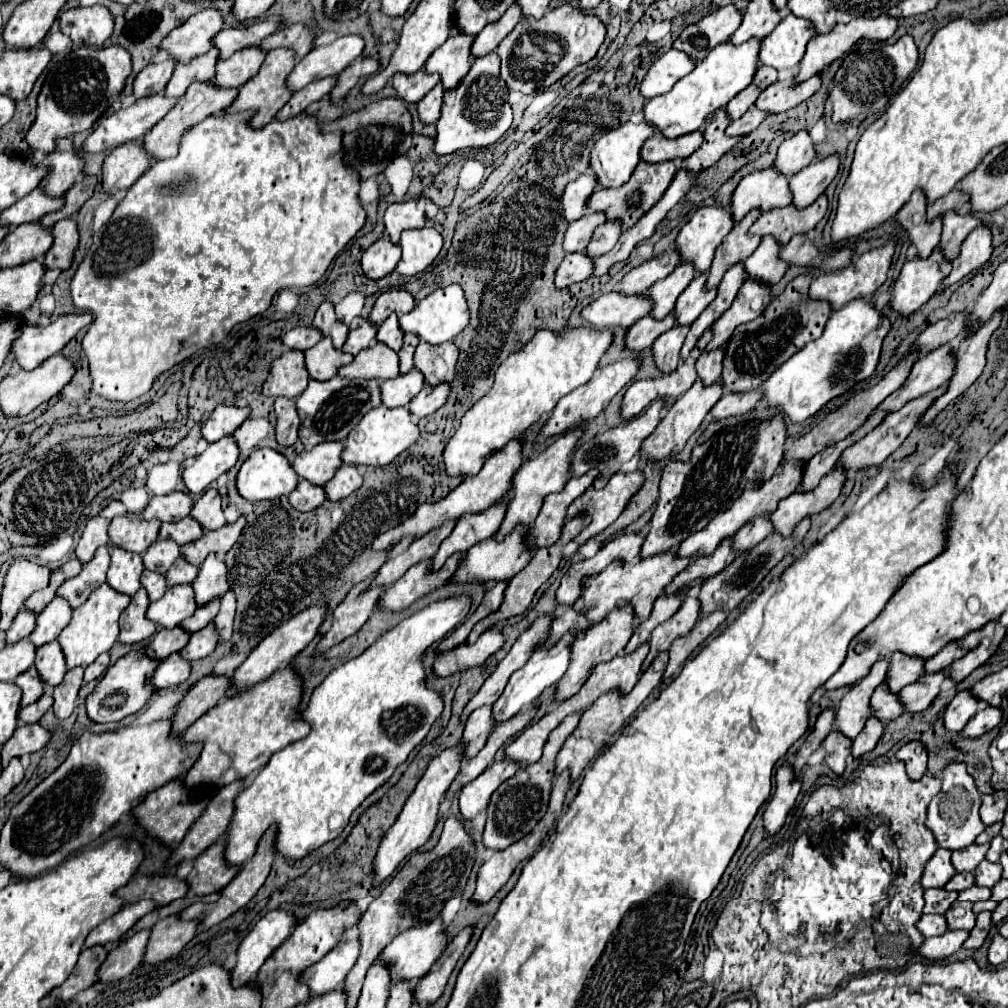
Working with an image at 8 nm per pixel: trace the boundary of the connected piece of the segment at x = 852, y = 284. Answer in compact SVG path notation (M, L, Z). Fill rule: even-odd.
M884 245L880 249L872 249L862 257L858 257L858 261L852 267L846 267L838 273L818 275L810 285L810 301L826 301L832 311L838 311L840 307L844 307L854 299L870 299L874 291L886 281L892 263L892 253L894 253L894 245Z

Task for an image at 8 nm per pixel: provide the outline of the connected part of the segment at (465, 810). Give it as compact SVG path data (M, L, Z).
M502 759L492 763L480 777L476 777L472 783L464 785L460 791L460 815L464 821L472 821L480 811L486 809L490 795L504 783L504 779L510 779L520 769L518 763Z

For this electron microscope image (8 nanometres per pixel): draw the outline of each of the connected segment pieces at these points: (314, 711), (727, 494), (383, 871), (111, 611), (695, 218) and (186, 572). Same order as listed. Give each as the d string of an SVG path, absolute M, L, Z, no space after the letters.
M464 595L430 603L384 633L360 657L334 669L314 689L308 707L300 713L302 721L310 725L310 733L272 755L268 765L256 773L254 781L234 801L234 815L224 843L224 859L230 867L240 867L254 855L258 839L270 825L278 825L276 853L284 859L302 859L344 831L352 811L378 789L402 761L406 761L410 751L426 737L432 723L440 717L442 699L424 685L422 653L460 625L468 615L468 609L470 599Z
M774 417L772 421L746 421L746 423L740 423L734 427L726 427L722 431L718 431L706 443L694 447L690 461L686 461L686 463L670 461L662 473L658 507L650 519L650 527L648 527L648 535L644 539L642 551L640 551L640 559L674 551L680 545L680 541L684 541L690 533L704 529L718 513L730 509L732 503L740 497L740 493L744 493L746 483L760 485L760 481L764 481L764 457L766 457L768 449L776 449L776 469L778 469L778 465L782 461L784 441L786 441L786 425L780 417Z
M452 747L442 751L438 757L434 757L426 769L426 773L422 775L422 779L418 781L416 789L412 791L412 795L408 797L408 801L404 803L400 817L394 821L394 825L388 829L388 833L382 837L380 847L376 851L374 863L372 863L372 877L374 877L374 887L378 887L386 877L390 877L394 873L394 869L410 855L414 853L418 847L422 847L428 837L434 831L434 825L438 821L438 805L444 799L446 789L450 787L450 783L454 781L458 769L462 765L462 755L460 755L460 747Z
M106 583L100 585L96 591L90 593L90 597L86 599L84 605L80 605L80 609L74 611L72 621L68 623L68 627L60 633L60 645L66 657L66 665L78 667L78 665L90 665L98 655L102 655L104 651L110 651L112 645L118 641L118 619L120 613L128 607L128 601L132 597L124 597L124 593L116 593L112 587L108 587Z
M702 207L680 229L674 249L682 261L692 261L696 275L706 273L712 265L716 247L732 229L732 213L722 207Z
M178 557L178 561L166 571L166 581L168 587L180 585L180 583L192 583L198 575L198 567L196 565L188 565L188 561L184 561L184 557Z

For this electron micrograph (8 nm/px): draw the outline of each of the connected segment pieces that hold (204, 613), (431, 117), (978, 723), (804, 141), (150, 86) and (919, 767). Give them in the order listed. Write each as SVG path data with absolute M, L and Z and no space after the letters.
M216 597L212 603L206 603L204 607L198 607L196 613L194 613L192 617L188 617L188 619L182 623L184 629L188 629L190 633L200 631L202 627L206 627L206 625L216 617L218 609L220 609L220 597Z
M438 83L420 103L418 103L418 119L426 125L436 123L440 117L440 107L442 107L442 85Z
M984 707L982 711L978 711L966 725L966 729L962 729L964 737L980 737L982 733L994 729L996 725L1000 725L1002 721L1002 707Z
M798 131L794 137L786 139L780 145L774 167L784 177L792 177L794 173L798 173L806 165L810 165L814 159L816 159L816 153L814 153L810 135L806 131Z
M166 59L164 63L148 65L146 69L142 69L134 81L134 97L140 99L140 97L150 97L150 95L162 93L168 79L172 77L174 65L176 63L172 59Z
M908 741L898 749L896 757L906 763L906 773L910 779L920 779L926 773L928 751L924 745L920 745L920 741Z

